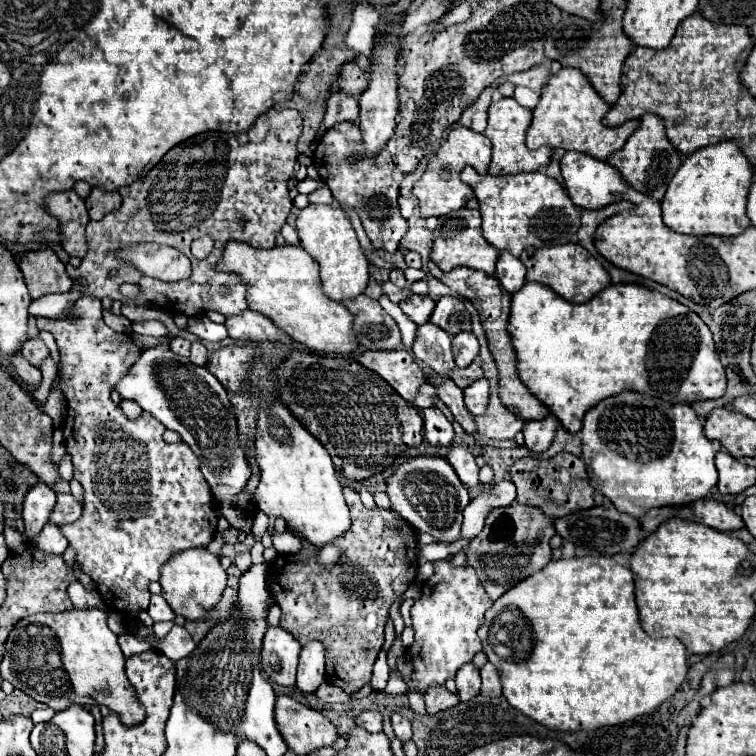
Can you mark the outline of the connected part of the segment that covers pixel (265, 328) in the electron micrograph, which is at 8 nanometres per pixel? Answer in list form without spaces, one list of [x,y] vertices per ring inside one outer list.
[[[246,309],[246,313],[226,317],[224,327],[228,329],[228,335],[236,341],[278,341],[278,343],[292,343],[292,339],[282,333],[278,327],[268,321],[262,313]]]

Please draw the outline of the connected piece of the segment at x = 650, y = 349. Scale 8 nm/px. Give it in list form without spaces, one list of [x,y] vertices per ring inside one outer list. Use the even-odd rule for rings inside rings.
[[[524,283],[522,289],[512,295],[508,333],[516,351],[520,381],[550,409],[570,435],[576,435],[582,429],[582,417],[590,407],[624,389],[660,397],[668,403],[718,399],[726,391],[726,373],[716,357],[708,325],[686,305],[642,285],[610,285],[590,301],[576,305],[564,301],[540,283]],[[674,317],[686,317],[690,325],[662,325],[666,319]]]

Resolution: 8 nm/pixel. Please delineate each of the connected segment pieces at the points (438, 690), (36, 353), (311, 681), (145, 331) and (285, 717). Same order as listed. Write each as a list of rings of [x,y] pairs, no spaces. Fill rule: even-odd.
[[[432,685],[432,689],[428,689],[428,693],[424,693],[424,701],[426,701],[426,711],[438,713],[444,709],[450,709],[454,705],[458,705],[458,695],[450,693],[444,685]]]
[[[40,337],[36,339],[28,339],[24,345],[22,345],[22,355],[36,367],[40,367],[40,363],[48,357],[48,349],[44,345],[44,341]]]
[[[310,641],[302,647],[298,681],[296,687],[302,693],[314,693],[324,683],[324,645],[320,641]]]
[[[140,321],[132,323],[132,331],[138,335],[150,335],[150,337],[168,337],[170,331],[162,321]]]
[[[278,695],[274,715],[288,749],[298,755],[330,747],[338,739],[336,727],[322,713],[294,701],[292,697]]]

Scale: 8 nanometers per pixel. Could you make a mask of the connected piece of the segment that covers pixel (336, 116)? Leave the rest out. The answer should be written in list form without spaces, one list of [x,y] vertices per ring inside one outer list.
[[[332,93],[326,99],[326,111],[324,111],[324,125],[326,129],[334,127],[336,123],[344,123],[344,121],[356,121],[358,119],[358,101],[348,95],[348,93]]]

